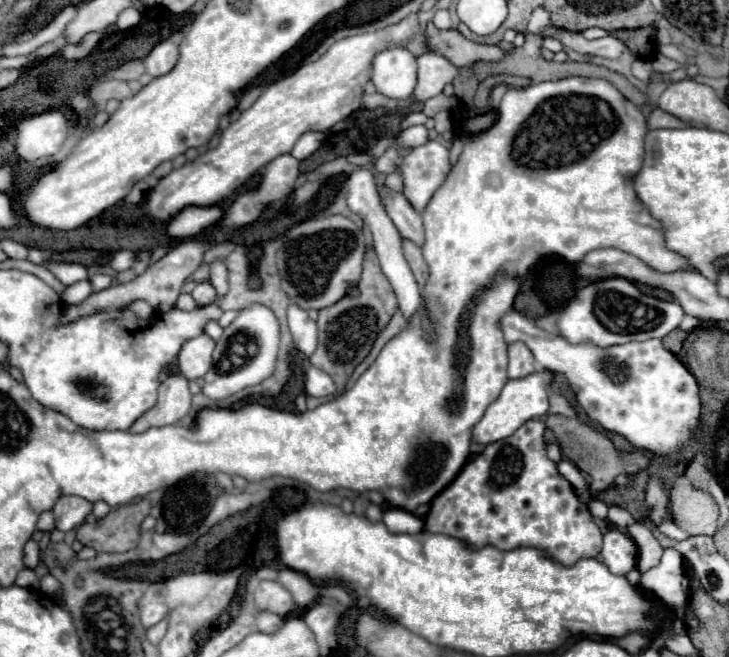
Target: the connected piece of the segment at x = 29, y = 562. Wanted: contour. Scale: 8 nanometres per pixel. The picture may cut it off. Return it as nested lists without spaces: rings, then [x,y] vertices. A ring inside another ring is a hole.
[[[28,541],[24,547],[24,567],[34,569],[40,563],[40,547],[36,541]]]

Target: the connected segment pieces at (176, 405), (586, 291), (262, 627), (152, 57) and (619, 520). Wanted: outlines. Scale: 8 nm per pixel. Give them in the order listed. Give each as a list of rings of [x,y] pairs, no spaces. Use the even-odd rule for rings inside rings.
[[[170,375],[158,389],[158,403],[146,411],[136,423],[128,429],[130,433],[142,433],[150,427],[174,425],[190,411],[190,391],[188,379],[182,375]]]
[[[622,277],[602,279],[584,287],[562,311],[558,317],[558,327],[562,337],[570,343],[594,341],[598,347],[610,347],[630,341],[646,341],[646,339],[662,339],[670,331],[674,331],[684,319],[684,311],[674,301],[660,301],[656,297],[648,297],[636,289],[634,283]]]
[[[264,611],[264,613],[260,613],[260,617],[256,621],[256,629],[260,633],[274,633],[274,631],[278,631],[282,627],[282,623],[284,623],[284,617]]]
[[[160,41],[152,51],[150,55],[144,59],[144,65],[146,65],[146,71],[152,75],[152,77],[162,77],[166,75],[166,71],[172,71],[174,65],[178,63],[178,47],[172,43],[172,41]]]
[[[610,507],[608,509],[608,521],[616,527],[628,527],[628,525],[636,523],[636,519],[622,507]]]

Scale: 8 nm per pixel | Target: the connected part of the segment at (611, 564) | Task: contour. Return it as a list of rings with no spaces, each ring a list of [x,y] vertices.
[[[610,529],[604,535],[604,547],[602,547],[600,555],[612,573],[626,575],[630,569],[636,567],[638,547],[626,533]]]

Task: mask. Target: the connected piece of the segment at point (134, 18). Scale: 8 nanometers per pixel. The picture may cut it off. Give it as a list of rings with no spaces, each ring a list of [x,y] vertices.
[[[128,7],[126,11],[122,11],[120,13],[120,17],[118,17],[118,21],[116,21],[116,25],[120,27],[120,29],[130,29],[130,27],[136,27],[138,23],[140,23],[140,11],[138,9],[134,9],[134,7]]]

